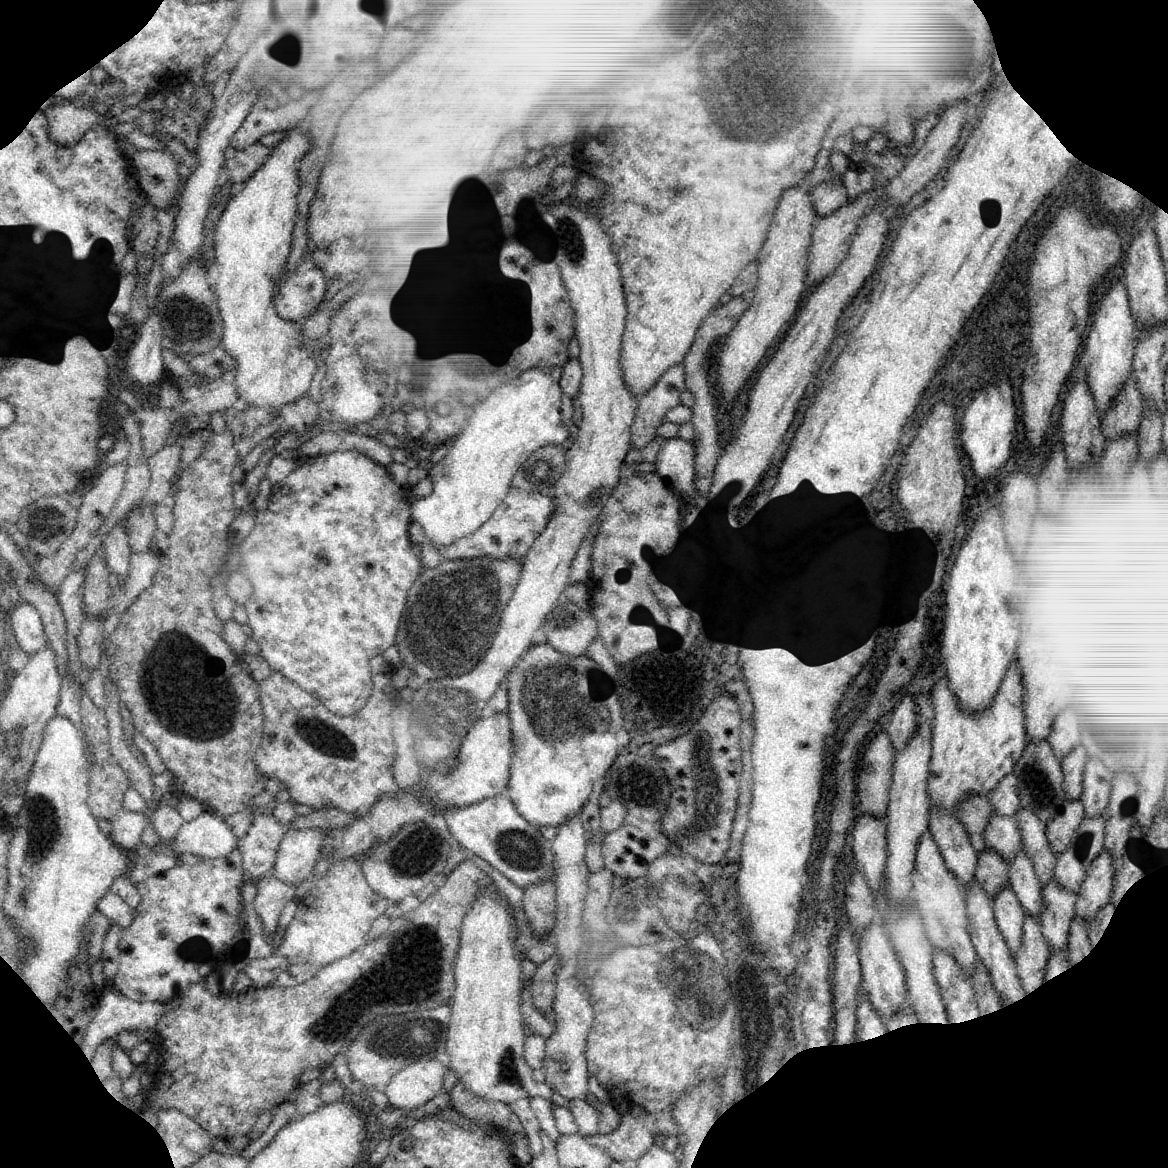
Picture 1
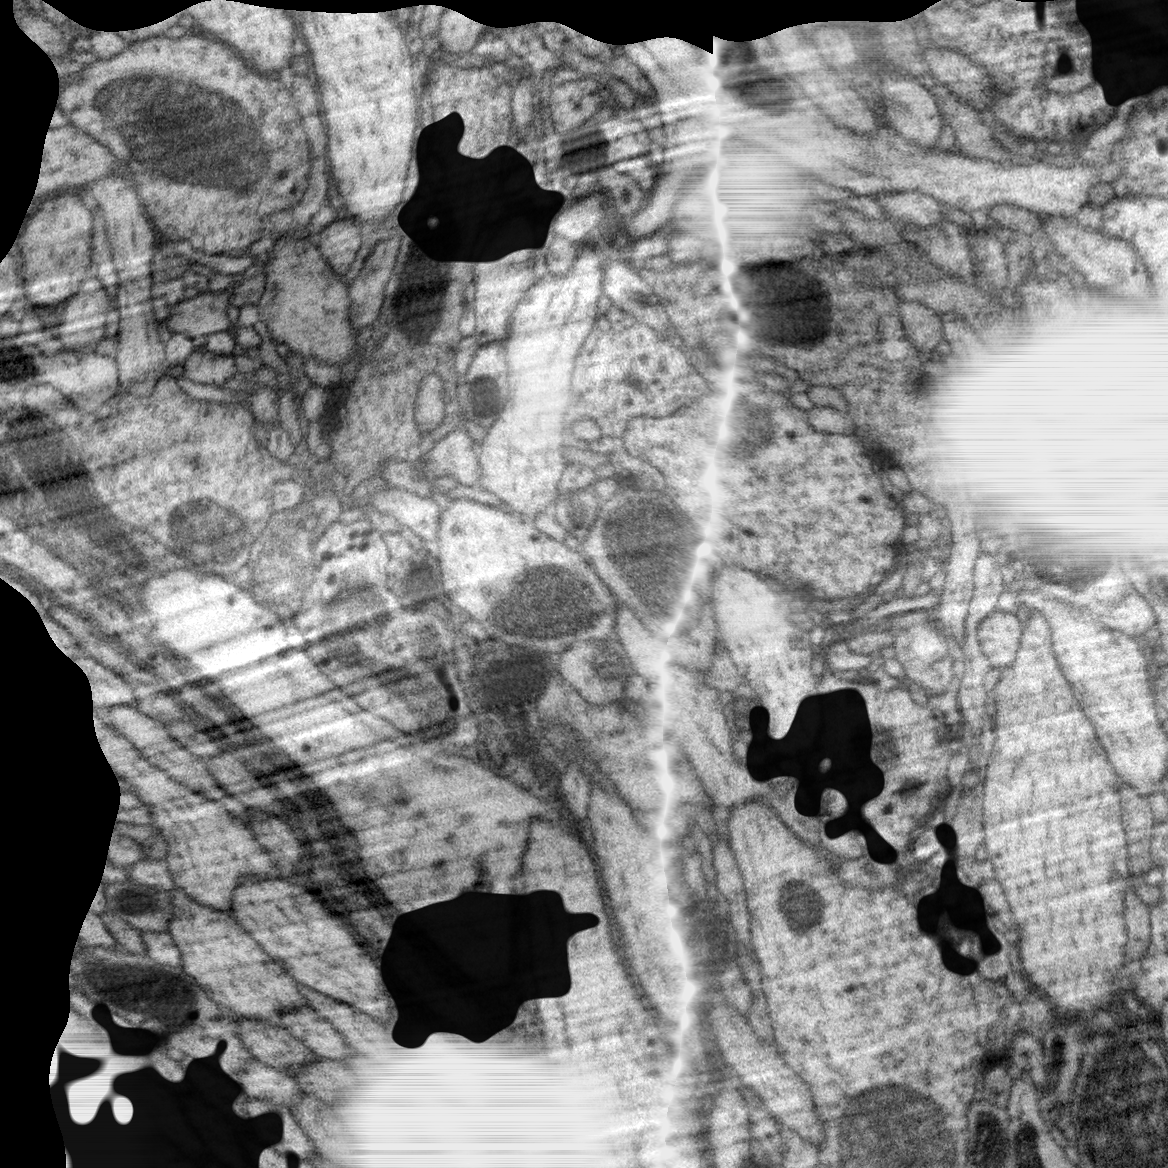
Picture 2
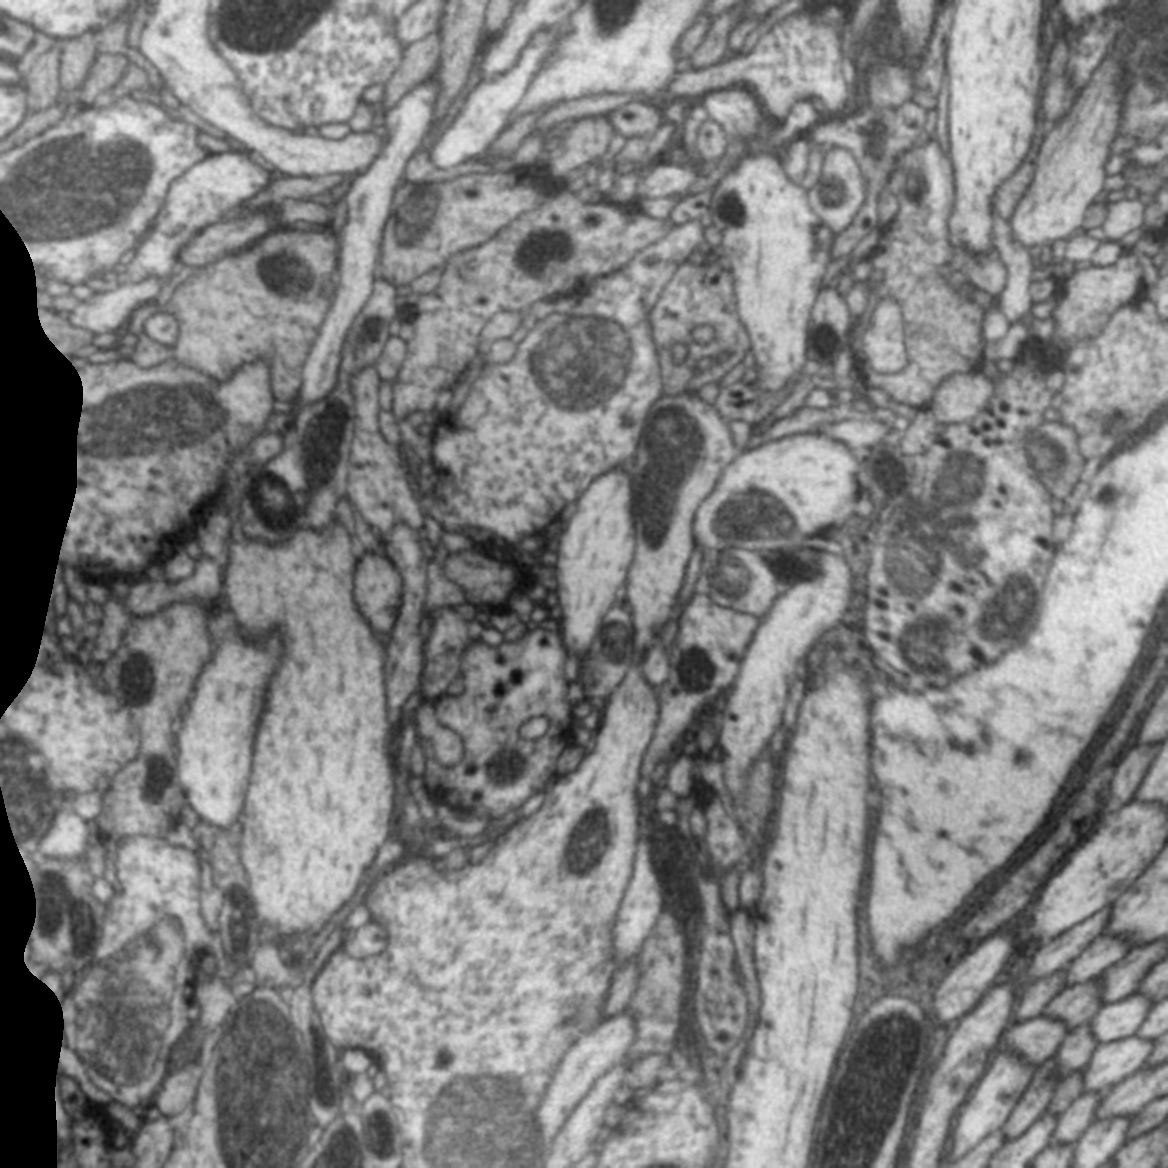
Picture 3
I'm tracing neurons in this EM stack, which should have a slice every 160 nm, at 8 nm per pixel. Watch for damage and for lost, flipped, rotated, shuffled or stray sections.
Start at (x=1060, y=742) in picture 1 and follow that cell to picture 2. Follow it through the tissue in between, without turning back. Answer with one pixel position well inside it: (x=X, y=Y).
(x=160, y=945)

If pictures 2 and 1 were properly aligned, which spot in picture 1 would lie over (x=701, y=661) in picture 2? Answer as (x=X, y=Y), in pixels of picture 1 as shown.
(x=524, y=531)

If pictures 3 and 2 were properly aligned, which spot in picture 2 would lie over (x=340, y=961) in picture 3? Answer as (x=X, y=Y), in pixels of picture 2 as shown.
(x=1029, y=978)

